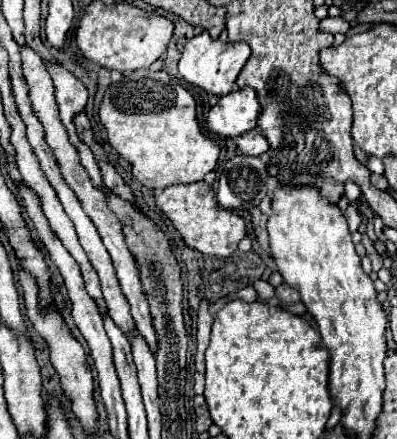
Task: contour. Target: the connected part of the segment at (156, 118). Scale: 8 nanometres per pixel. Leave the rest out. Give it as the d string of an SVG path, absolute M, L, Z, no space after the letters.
M136 70L126 72L120 82L110 84L104 100L100 104L100 120L108 132L108 142L118 150L118 154L130 162L132 174L148 188L168 188L172 184L192 184L204 180L204 176L216 166L220 148L214 140L204 136L196 120L196 100L180 84L174 84L168 72Z

